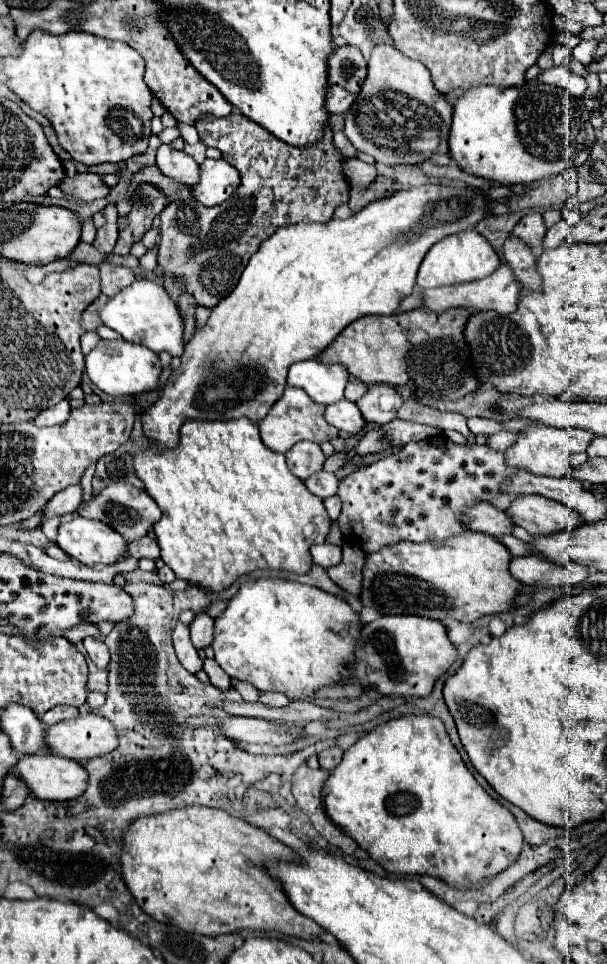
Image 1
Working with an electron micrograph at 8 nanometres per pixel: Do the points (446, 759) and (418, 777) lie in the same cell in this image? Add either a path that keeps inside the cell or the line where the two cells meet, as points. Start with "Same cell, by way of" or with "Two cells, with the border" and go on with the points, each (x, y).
Same cell, by way of (429, 772)

